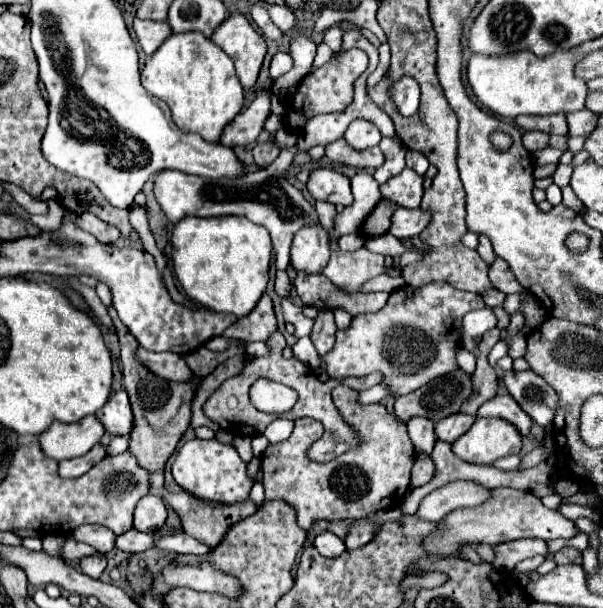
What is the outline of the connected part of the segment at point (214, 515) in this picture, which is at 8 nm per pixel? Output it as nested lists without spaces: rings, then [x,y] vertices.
[[[167,490],[163,492],[163,498],[179,514],[184,532],[207,544],[209,548],[215,548],[217,542],[223,540],[227,530],[241,518],[257,512],[251,500],[245,500],[243,504],[215,504],[195,500],[188,492],[174,494]]]

